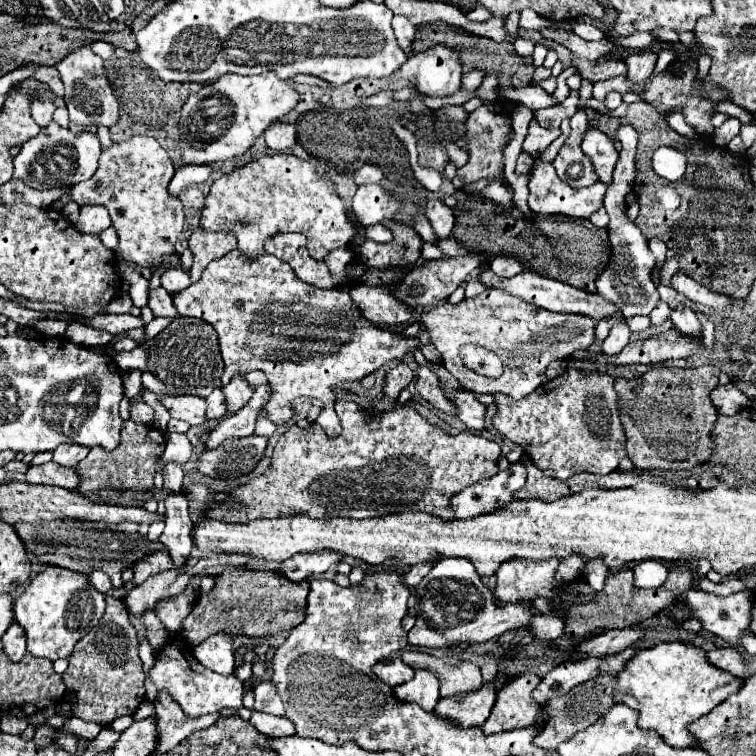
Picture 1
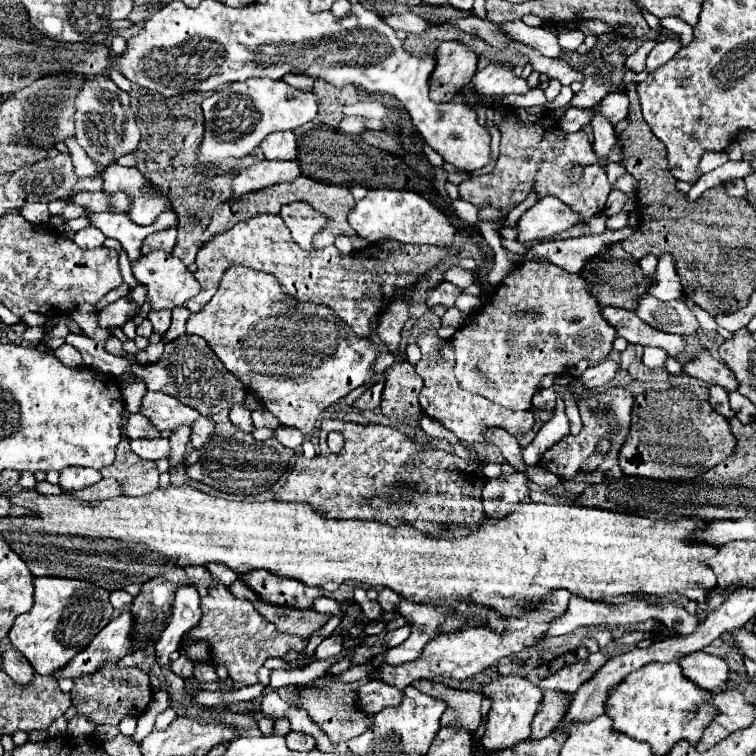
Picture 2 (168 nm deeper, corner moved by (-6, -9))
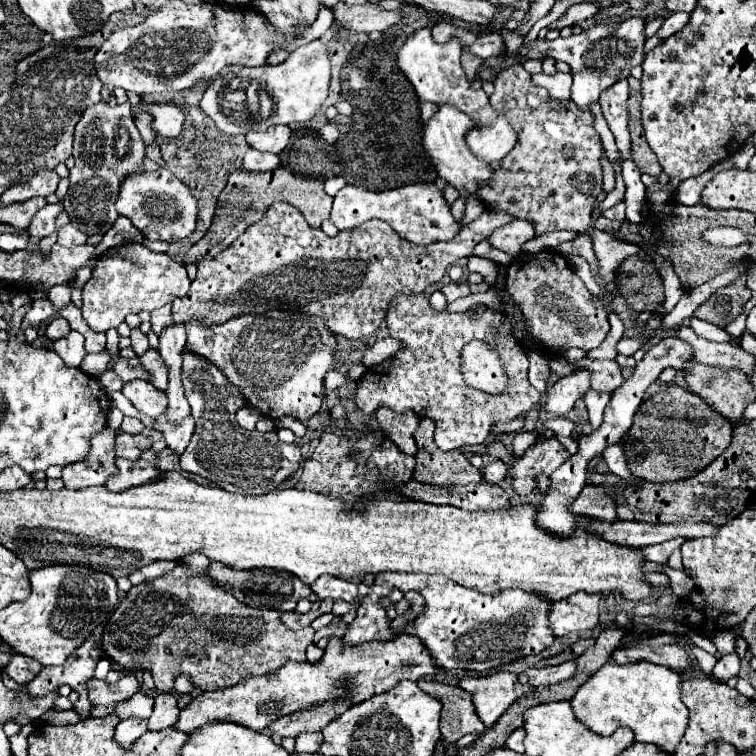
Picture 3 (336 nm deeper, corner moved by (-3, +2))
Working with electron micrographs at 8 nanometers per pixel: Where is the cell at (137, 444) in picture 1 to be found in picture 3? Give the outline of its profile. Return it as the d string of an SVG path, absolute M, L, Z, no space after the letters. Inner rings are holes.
M146 428L140 434L122 432L115 438L116 458L138 460L142 450L148 450L152 446L152 442L156 442L156 440L160 440L160 434L154 432L152 428Z

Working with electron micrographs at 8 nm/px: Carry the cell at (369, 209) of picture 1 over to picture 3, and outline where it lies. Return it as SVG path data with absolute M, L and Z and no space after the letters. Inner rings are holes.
M408 184L384 192L370 192L362 186L344 186L334 196L330 220L338 230L352 230L372 218L384 220L398 232L398 236L414 244L432 244L440 240L448 242L458 232L458 224L450 216L450 206L444 200L444 192L436 184Z

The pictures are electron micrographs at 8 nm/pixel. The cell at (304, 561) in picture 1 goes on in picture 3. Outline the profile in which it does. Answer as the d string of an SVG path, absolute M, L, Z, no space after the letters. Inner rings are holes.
M212 562L206 570L208 578L212 578L216 584L222 588L230 588L232 594L246 606L260 606L260 608L270 608L270 610L294 610L296 602L300 598L306 598L310 594L310 586L298 580L296 576L288 572L278 572L278 574L264 574L264 570L230 570L220 562Z

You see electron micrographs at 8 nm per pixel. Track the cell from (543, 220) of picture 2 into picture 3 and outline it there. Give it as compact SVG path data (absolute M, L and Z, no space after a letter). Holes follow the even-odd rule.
M514 220L512 224L506 224L504 228L498 228L490 238L488 244L492 248L498 248L510 256L518 256L524 242L534 238L534 226L528 220Z

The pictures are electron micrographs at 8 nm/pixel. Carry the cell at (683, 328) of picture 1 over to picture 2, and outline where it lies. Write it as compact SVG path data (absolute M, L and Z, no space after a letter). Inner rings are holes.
M697 349L695 357L685 363L683 371L697 379L707 381L707 383L717 383L717 385L725 387L727 391L737 389L735 375L729 371L729 367L723 361L717 361L715 357L711 357L709 349Z

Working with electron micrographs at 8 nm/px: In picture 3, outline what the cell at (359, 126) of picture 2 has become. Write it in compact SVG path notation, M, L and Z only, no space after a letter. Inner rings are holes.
M326 124L324 128L320 128L320 130L318 130L318 138L320 138L322 142L326 142L326 144L336 142L336 138L338 138L338 128L336 128L336 124Z

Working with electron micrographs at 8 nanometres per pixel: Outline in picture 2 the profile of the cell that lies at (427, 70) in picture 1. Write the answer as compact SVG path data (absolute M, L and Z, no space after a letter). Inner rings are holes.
M445 41L439 45L437 65L431 73L429 87L433 101L451 101L477 73L477 55L463 43Z

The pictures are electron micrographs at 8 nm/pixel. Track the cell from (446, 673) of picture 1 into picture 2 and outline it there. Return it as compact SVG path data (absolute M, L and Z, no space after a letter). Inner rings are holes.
M419 679L419 683L413 683L421 693L443 699L447 703L447 709L443 713L441 725L455 725L455 727L469 727L475 731L481 721L481 699L483 695L479 691L461 691L447 687L443 683L435 683L429 679Z

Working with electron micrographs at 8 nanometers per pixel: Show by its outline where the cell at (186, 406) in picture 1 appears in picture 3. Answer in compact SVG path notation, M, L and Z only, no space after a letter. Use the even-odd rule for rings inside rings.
M130 380L124 384L122 394L132 402L132 406L142 412L144 416L156 418L158 414L162 414L168 406L168 398L166 394L158 392L154 388L154 384L148 384L146 380Z

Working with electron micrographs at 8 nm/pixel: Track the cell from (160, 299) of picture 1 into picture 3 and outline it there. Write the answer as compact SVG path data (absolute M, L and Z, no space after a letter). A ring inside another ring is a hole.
M160 306L156 308L152 314L152 332L160 334L164 330L164 324L168 324L168 320L172 320L172 306Z

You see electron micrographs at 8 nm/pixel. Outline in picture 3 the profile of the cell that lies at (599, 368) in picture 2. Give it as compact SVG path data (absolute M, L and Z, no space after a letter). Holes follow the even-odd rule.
M578 370L566 378L560 378L548 392L544 410L550 414L568 414L580 396L590 388L590 374L586 370Z

